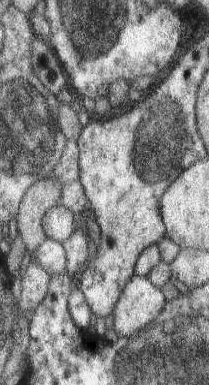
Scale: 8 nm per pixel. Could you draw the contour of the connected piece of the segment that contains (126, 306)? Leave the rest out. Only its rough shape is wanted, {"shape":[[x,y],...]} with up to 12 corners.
{"shape":[[136,274],[114,312],[114,328],[134,336],[168,304],[162,287]]}

